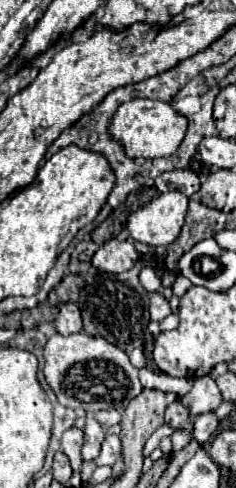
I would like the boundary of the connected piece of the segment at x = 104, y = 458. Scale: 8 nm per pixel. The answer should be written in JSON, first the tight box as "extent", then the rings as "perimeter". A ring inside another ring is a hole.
{"extent":[94,434,122,466],"perimeter":[[[108,434],[106,440],[102,442],[102,450],[98,454],[98,458],[94,460],[98,466],[116,466],[122,460],[122,446],[120,446],[120,438],[114,434]]]}

